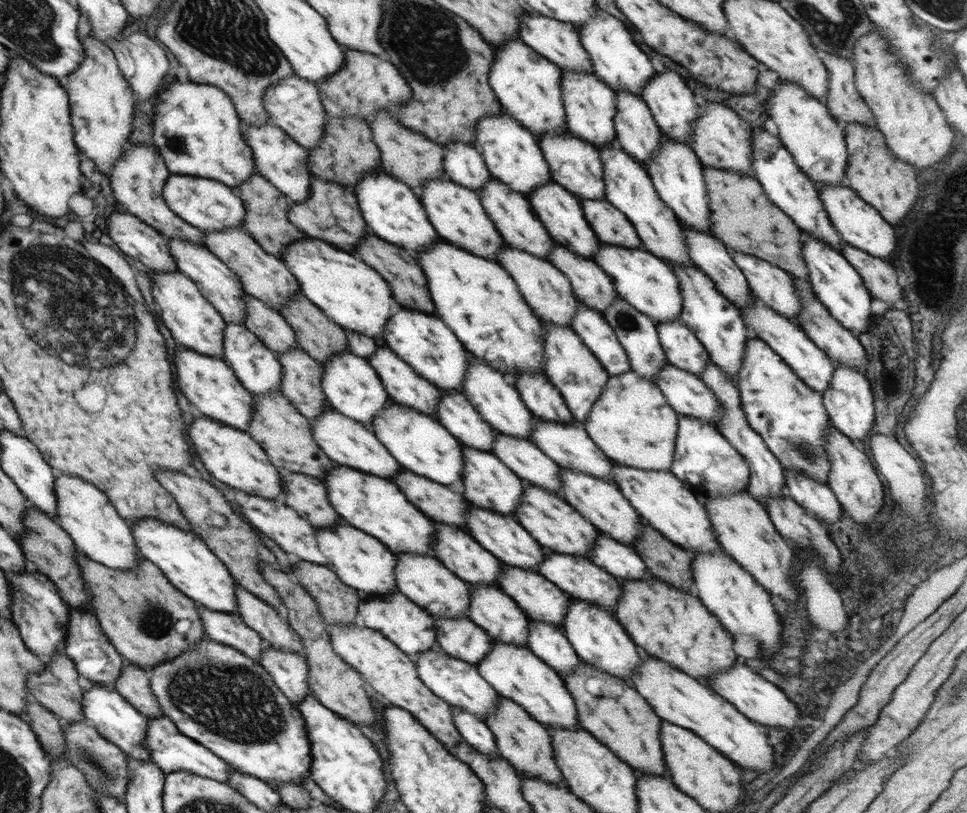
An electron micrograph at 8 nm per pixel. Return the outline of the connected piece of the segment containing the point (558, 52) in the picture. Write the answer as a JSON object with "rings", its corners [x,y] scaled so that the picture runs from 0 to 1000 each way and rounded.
{"rings":[[[549,12],[548,17],[540,20],[539,33],[537,34],[537,48],[548,59],[557,64],[570,77],[576,79],[581,87],[596,87],[599,90],[613,90],[613,79],[609,73],[609,66],[600,52],[598,37],[589,28],[581,28],[573,22],[558,20],[556,15]]]}

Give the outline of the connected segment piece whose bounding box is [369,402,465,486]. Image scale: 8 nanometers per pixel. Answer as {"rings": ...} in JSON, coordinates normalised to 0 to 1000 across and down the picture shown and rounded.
{"rings":[[[406,494],[386,517],[382,524],[384,531],[418,577],[459,598],[465,598],[474,590],[479,592],[481,568],[477,555],[478,545],[466,536],[451,514]]]}

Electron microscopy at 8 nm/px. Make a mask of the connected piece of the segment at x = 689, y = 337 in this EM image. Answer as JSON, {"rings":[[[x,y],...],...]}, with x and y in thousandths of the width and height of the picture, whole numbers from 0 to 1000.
{"rings":[[[702,392],[678,396],[678,400],[691,446],[714,460],[726,460],[734,442],[722,415]]]}

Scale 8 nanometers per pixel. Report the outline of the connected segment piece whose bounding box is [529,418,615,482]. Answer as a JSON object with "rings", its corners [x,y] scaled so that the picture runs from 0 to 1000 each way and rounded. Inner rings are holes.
{"rings":[[[558,514],[551,515],[555,518],[551,519],[551,530],[547,536],[547,541],[565,558],[567,563],[570,563],[575,571],[584,577],[600,579],[607,584],[636,593],[634,590],[634,567],[608,536],[603,519],[573,522],[573,519],[563,519]]]}

